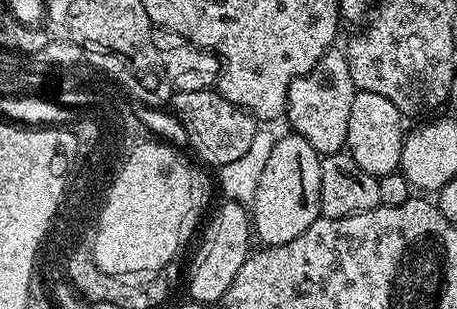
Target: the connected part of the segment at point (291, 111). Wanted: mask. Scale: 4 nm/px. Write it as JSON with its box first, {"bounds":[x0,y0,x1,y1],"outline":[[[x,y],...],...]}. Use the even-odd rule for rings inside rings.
{"bounds":[285,48,358,155],"outline":[[[331,48],[324,52],[322,58],[316,64],[314,70],[305,76],[300,76],[291,83],[290,90],[287,92],[287,106],[285,108],[286,120],[289,120],[291,128],[297,135],[300,135],[321,155],[341,153],[348,141],[350,109],[356,97],[358,89],[350,78],[349,64],[347,55],[338,48]]]}

